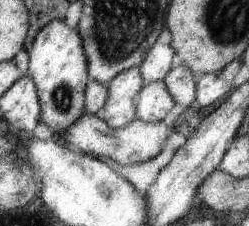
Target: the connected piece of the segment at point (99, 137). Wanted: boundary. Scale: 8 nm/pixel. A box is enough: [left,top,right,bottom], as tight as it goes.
[27,20,176,166]

